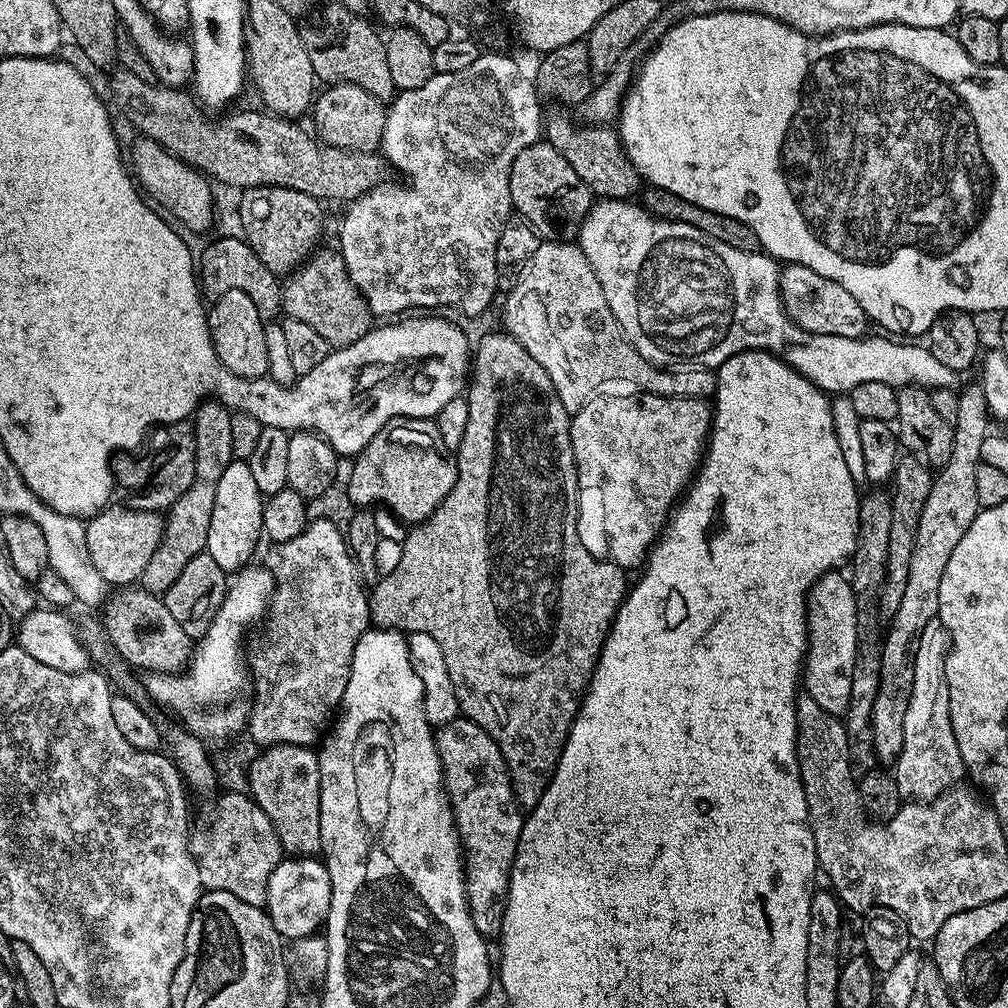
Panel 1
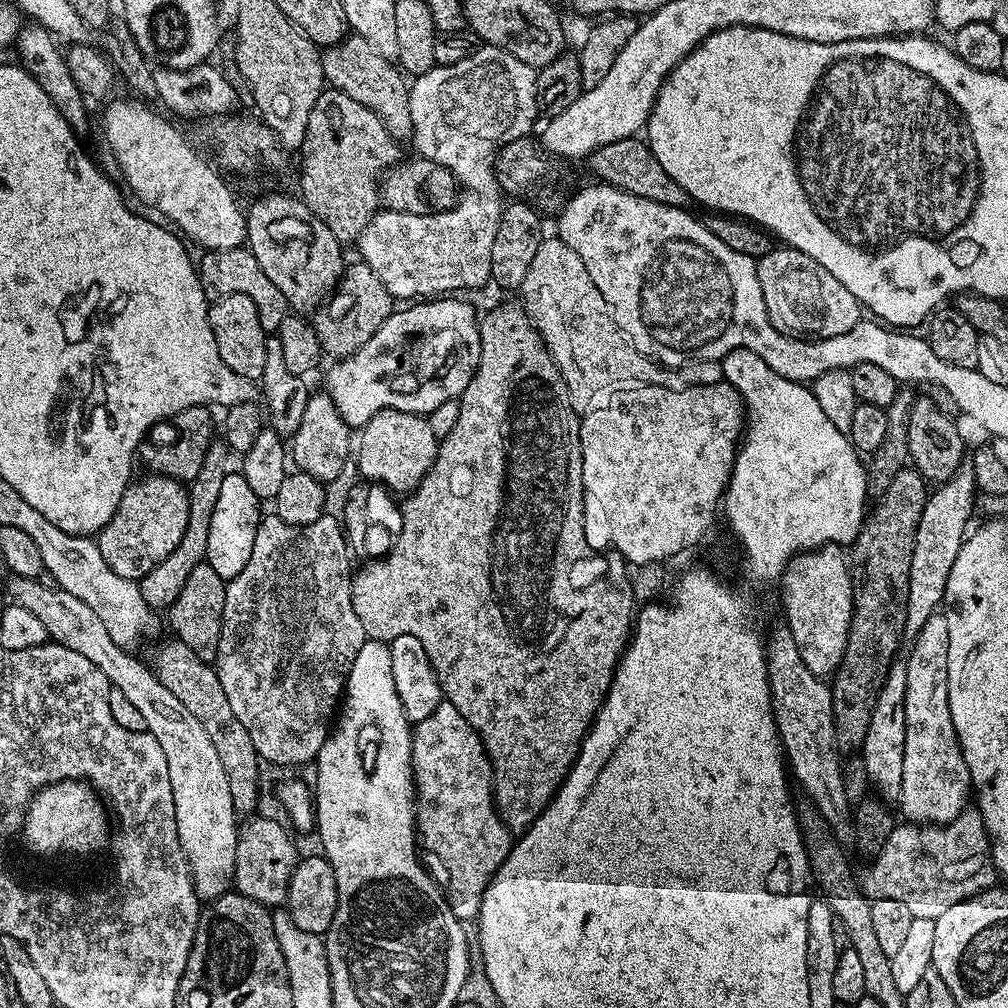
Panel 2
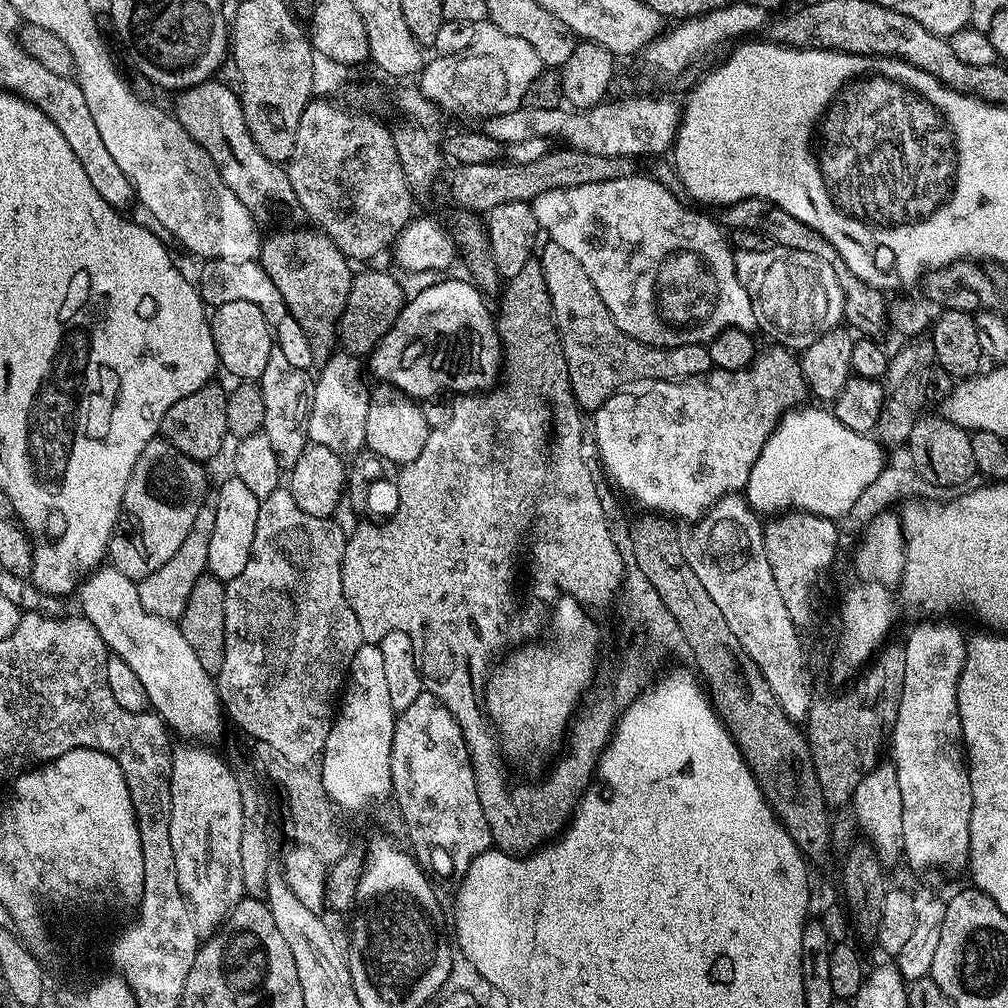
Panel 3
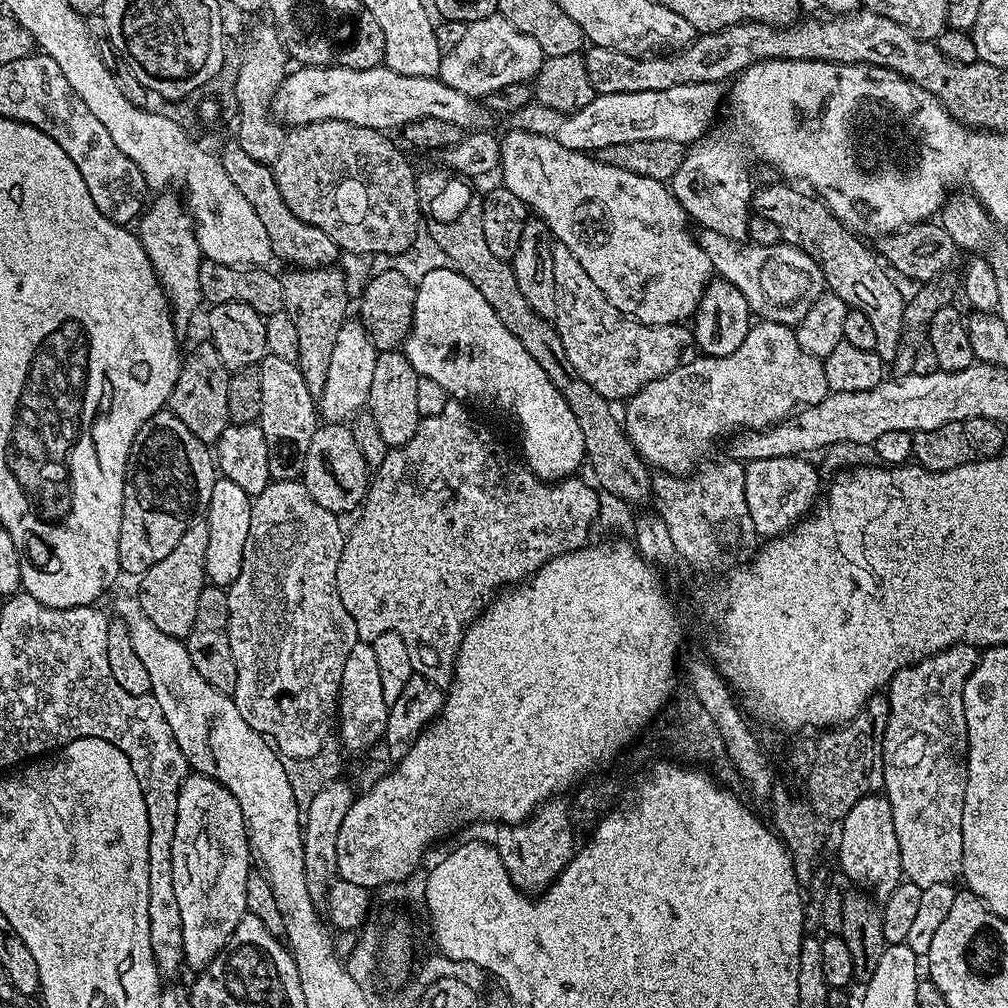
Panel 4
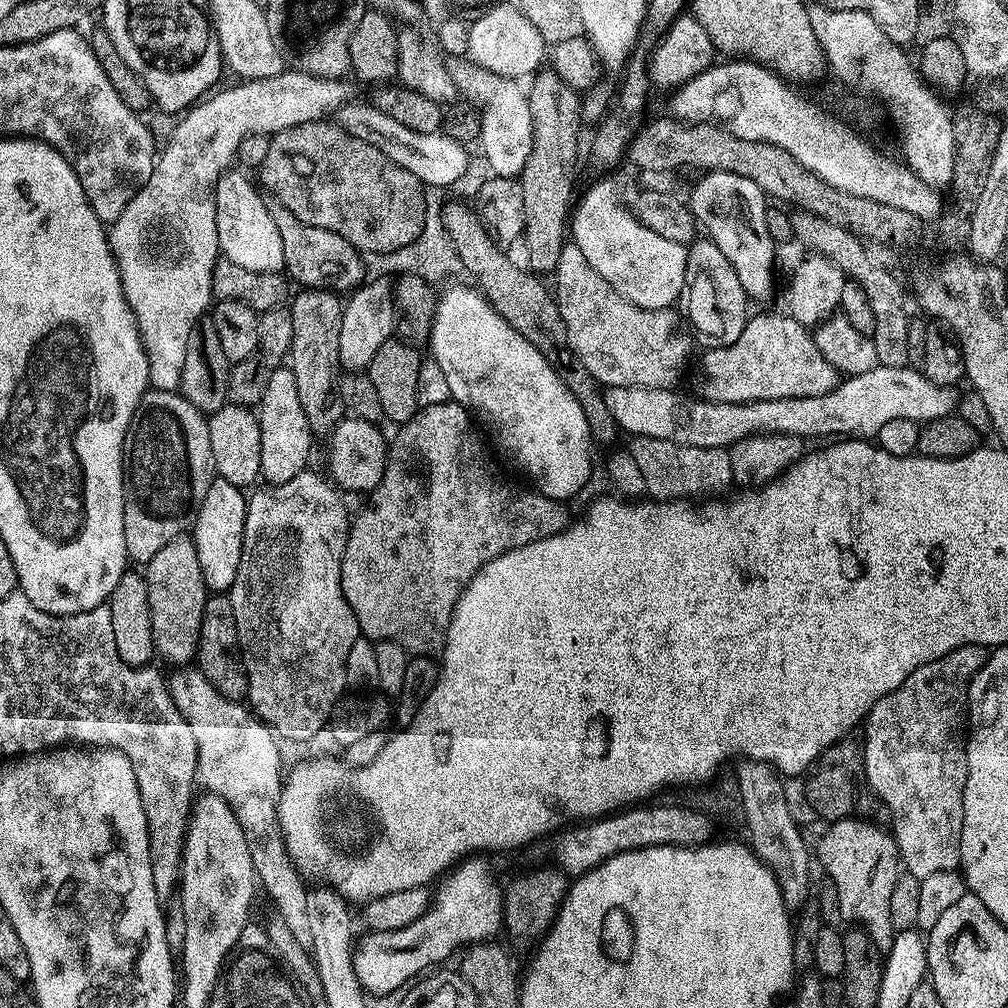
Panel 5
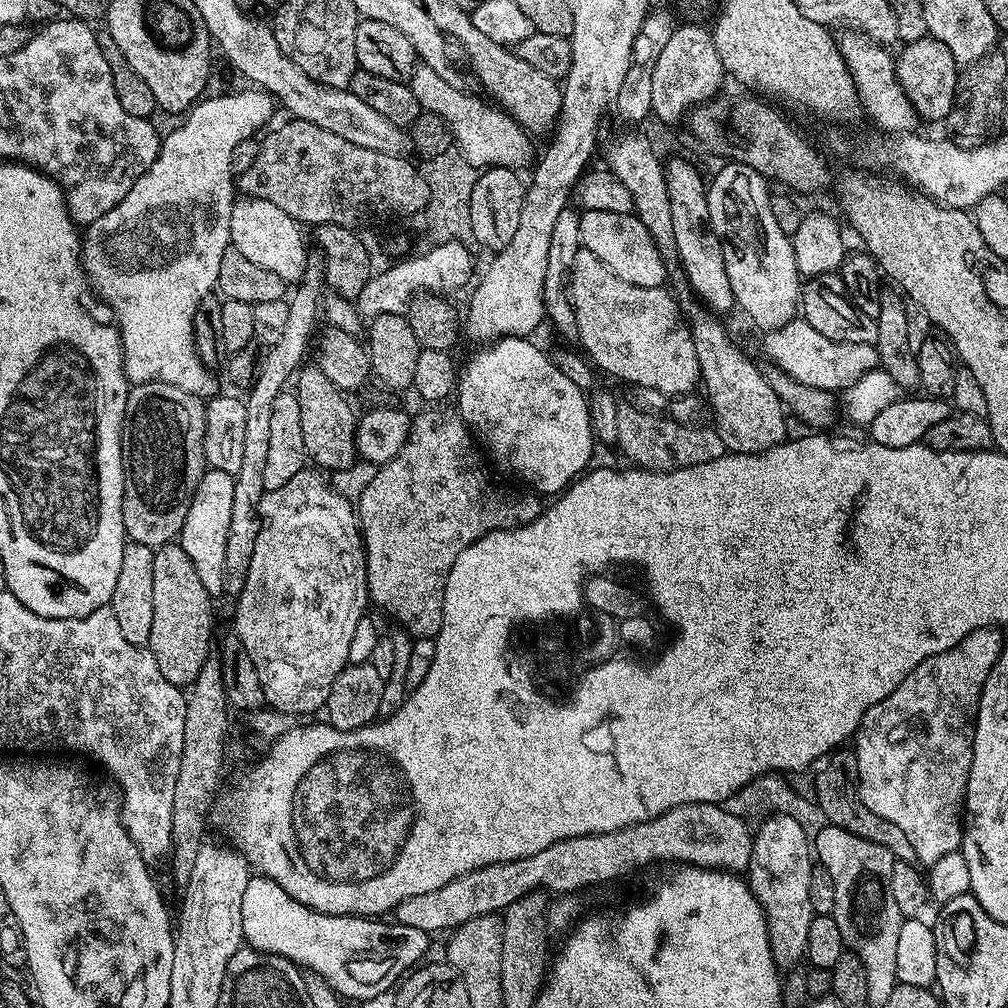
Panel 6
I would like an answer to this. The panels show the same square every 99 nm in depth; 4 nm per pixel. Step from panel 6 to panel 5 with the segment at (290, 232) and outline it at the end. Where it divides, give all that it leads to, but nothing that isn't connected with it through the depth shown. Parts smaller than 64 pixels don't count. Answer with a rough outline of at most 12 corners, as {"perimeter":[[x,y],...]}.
{"perimeter":[[221,172],[216,218],[221,257],[279,273],[278,226],[261,189]]}

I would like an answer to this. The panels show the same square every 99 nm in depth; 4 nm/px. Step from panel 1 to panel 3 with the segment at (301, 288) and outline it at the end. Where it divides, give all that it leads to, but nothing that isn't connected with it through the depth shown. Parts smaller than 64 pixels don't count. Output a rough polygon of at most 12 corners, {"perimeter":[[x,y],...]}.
{"perimeter":[[388,272],[352,278],[338,344],[367,357],[404,309]]}

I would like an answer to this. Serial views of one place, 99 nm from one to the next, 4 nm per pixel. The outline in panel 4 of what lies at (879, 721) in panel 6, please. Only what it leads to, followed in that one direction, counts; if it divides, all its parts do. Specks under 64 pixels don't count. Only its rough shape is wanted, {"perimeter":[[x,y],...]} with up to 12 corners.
{"perimeter":[[956,644],[886,689],[883,795],[900,870],[962,873],[964,687]]}

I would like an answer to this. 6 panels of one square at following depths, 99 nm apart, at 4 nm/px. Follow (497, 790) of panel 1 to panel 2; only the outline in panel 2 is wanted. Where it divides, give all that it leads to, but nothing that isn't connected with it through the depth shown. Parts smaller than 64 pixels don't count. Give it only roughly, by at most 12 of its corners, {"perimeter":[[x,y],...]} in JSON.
{"perimeter":[[441,702],[412,728],[423,863],[462,922],[514,836],[482,738]]}

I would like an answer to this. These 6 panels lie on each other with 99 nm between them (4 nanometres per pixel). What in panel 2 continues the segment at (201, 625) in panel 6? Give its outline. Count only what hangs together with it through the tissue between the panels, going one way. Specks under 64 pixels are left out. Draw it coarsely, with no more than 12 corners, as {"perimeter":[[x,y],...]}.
{"perimeter":[[214,442],[190,482],[182,542],[138,581],[142,598],[166,610],[194,566],[205,563],[210,517],[230,471]]}

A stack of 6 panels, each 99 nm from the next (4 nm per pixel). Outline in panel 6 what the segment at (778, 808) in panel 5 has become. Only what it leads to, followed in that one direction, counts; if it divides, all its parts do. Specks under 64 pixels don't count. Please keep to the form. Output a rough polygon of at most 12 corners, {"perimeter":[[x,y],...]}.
{"perimeter":[[796,819],[753,835],[749,888],[776,967],[807,955],[814,852]]}

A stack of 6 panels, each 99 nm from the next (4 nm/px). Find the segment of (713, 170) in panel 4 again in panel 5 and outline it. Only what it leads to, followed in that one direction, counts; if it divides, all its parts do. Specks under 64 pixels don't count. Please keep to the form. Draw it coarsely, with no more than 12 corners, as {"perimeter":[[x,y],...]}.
{"perimeter":[[705,171],[692,188],[697,225],[726,254],[749,301],[772,292],[778,246],[764,192]]}

